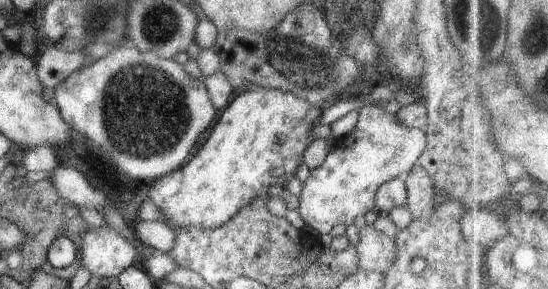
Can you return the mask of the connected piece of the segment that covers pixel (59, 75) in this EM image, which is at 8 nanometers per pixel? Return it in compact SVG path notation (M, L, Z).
M46 47L46 53L34 57L36 77L48 89L56 89L70 73L82 69L88 55L79 51L60 51L58 47Z

